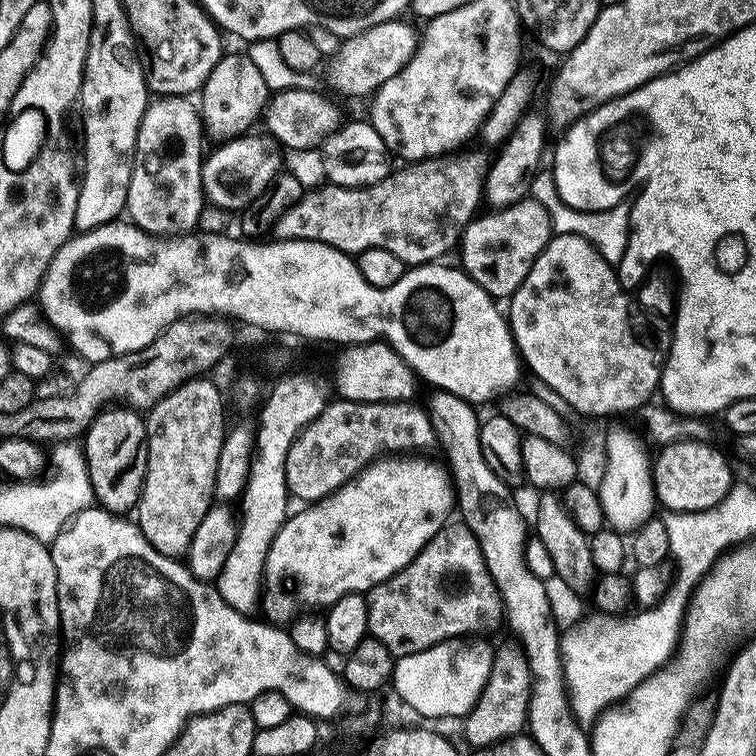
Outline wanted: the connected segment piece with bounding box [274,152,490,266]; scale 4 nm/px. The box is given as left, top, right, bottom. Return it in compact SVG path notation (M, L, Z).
M472 152L469 156L456 156L448 163L446 160L432 160L415 166L404 166L401 172L389 171L382 182L368 188L343 188L337 184L325 183L321 187L305 191L299 202L277 217L274 223L275 239L317 240L349 254L359 254L368 248L381 248L402 258L406 266L443 261L444 255L451 248L453 251L457 247L457 233L470 218L477 215L476 207L480 202L482 204L489 165L490 156L484 152Z

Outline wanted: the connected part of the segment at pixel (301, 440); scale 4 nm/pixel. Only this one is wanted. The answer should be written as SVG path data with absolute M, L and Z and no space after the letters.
M336 398L333 404L325 403L322 414L296 435L286 454L289 493L303 502L325 500L385 454L408 454L411 448L436 448L438 435L431 415L414 405L402 400L358 402L343 398Z

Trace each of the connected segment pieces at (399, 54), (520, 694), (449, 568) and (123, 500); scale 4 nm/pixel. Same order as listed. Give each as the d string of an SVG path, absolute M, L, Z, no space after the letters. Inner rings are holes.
M397 18L379 23L367 32L347 37L341 43L334 68L334 82L346 95L369 97L408 64L416 52L418 34L402 21Z
M511 642L505 648L497 647L492 657L490 678L476 699L476 704L463 717L464 736L476 750L491 748L525 731L528 722L528 703L532 697L532 671L519 643Z
M452 522L441 528L438 535L401 572L396 572L389 580L383 580L367 593L369 633L375 640L382 642L382 646L386 646L386 650L390 650L394 658L418 654L443 640L479 633L476 632L479 628L486 627L496 615L501 615L500 591L492 581L480 543L468 529L467 523L459 523Z
M131 406L105 407L92 420L82 440L84 464L99 507L117 514L131 513L140 502L144 467L148 465L145 417Z

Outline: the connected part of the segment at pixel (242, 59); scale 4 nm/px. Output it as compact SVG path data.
M228 50L220 57L218 66L210 70L210 78L206 78L204 87L198 93L198 111L207 127L209 124L220 132L244 134L255 120L257 123L269 95L266 81L251 58L243 51Z

